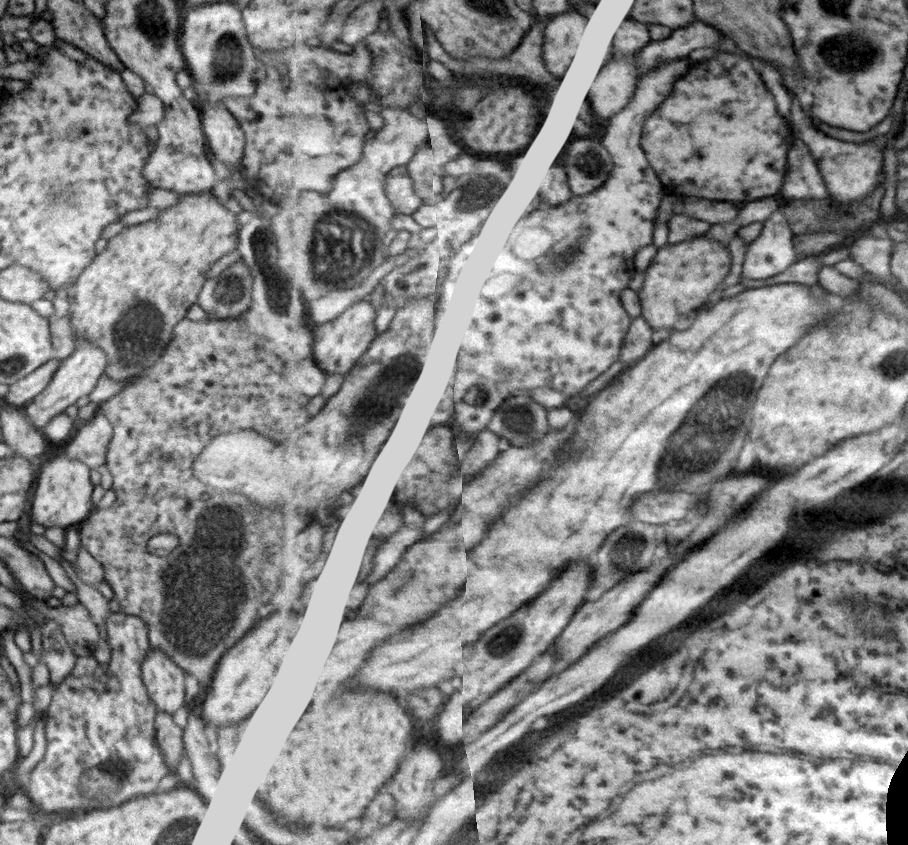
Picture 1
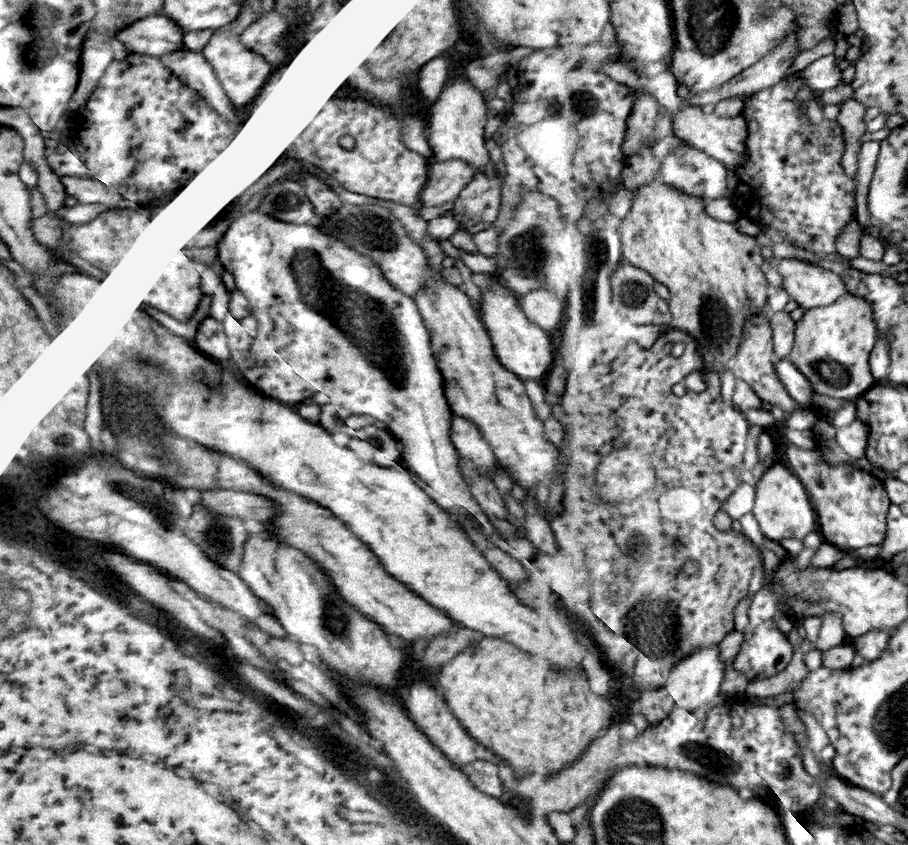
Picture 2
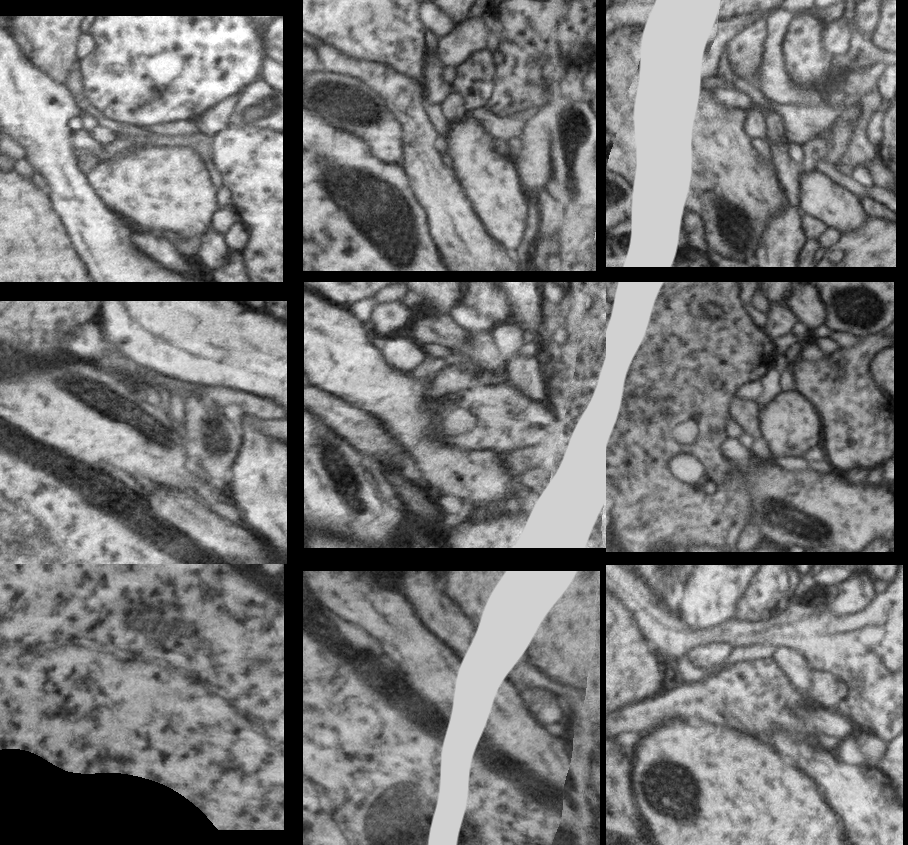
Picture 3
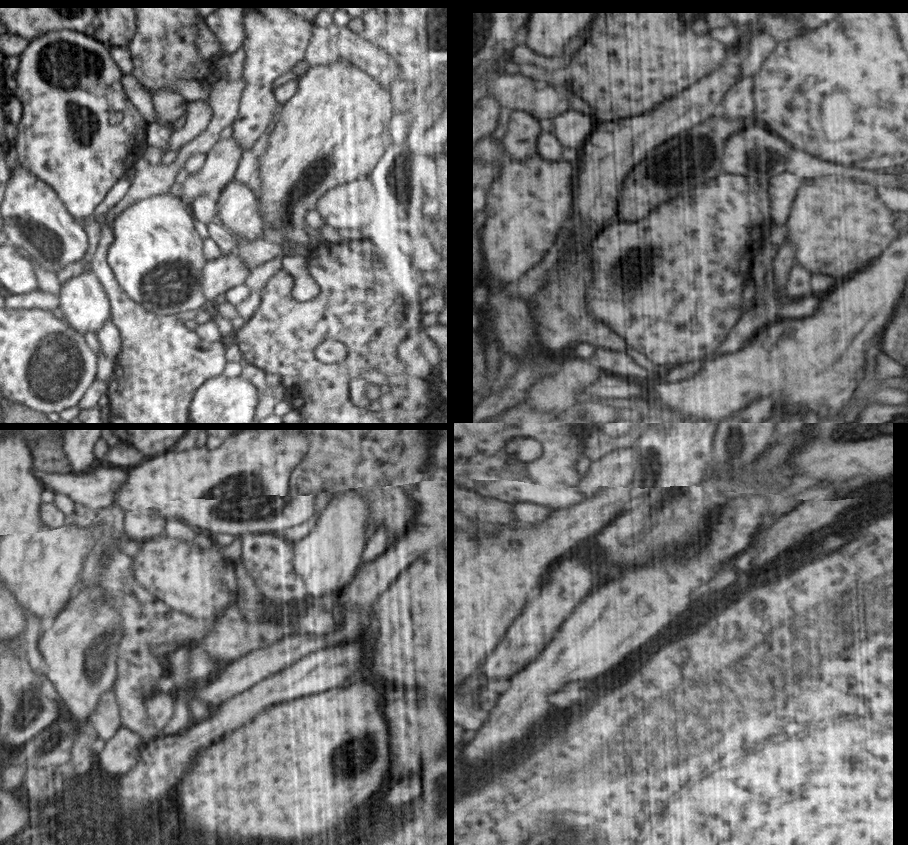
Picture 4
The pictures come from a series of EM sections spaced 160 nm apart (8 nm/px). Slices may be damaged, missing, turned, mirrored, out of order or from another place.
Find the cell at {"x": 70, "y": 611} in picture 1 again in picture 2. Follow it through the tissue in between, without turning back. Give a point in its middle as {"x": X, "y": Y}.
{"x": 764, "y": 653}

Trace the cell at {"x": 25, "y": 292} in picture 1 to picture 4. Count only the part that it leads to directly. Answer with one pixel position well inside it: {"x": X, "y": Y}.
{"x": 220, "y": 163}

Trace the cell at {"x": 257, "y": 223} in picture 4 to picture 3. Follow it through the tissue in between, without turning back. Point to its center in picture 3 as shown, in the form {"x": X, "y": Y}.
{"x": 777, "y": 255}

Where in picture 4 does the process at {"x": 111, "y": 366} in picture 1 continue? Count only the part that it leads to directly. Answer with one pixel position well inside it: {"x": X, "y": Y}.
{"x": 334, "y": 129}

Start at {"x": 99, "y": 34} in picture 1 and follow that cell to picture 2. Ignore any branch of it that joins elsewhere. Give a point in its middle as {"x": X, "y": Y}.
{"x": 767, "y": 72}

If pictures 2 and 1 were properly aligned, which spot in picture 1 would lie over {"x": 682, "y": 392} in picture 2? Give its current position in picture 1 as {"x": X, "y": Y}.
{"x": 178, "y": 375}

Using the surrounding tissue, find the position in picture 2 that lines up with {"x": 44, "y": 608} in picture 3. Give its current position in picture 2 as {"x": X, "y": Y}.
{"x": 54, "y": 716}

